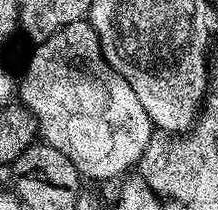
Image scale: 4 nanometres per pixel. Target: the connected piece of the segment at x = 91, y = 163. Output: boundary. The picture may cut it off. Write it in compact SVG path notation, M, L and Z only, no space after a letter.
M86 19L73 22L45 42L30 49L31 57L23 68L23 77L17 80L17 100L30 116L35 119L35 127L42 143L53 146L77 166L80 177L91 180L118 181L124 174L130 173L145 154L153 135L153 125L145 106L137 99L137 94L109 66L101 50L101 42Z

